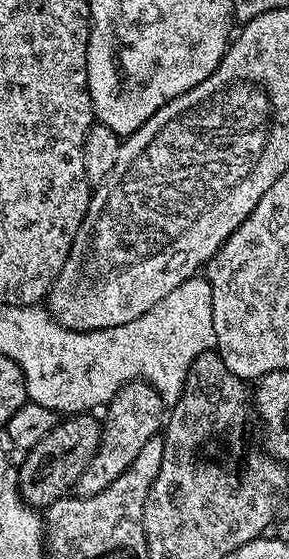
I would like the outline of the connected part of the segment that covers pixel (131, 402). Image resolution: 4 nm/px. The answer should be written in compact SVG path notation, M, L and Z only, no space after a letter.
M146 382L126 384L106 405L105 412L107 421L104 419L101 424L99 448L74 487L74 491L81 496L96 496L105 490L105 486L117 482L117 478L121 478L121 474L133 466L133 458L137 458L141 446L145 446L149 438L160 435L165 424L163 399L154 386Z

